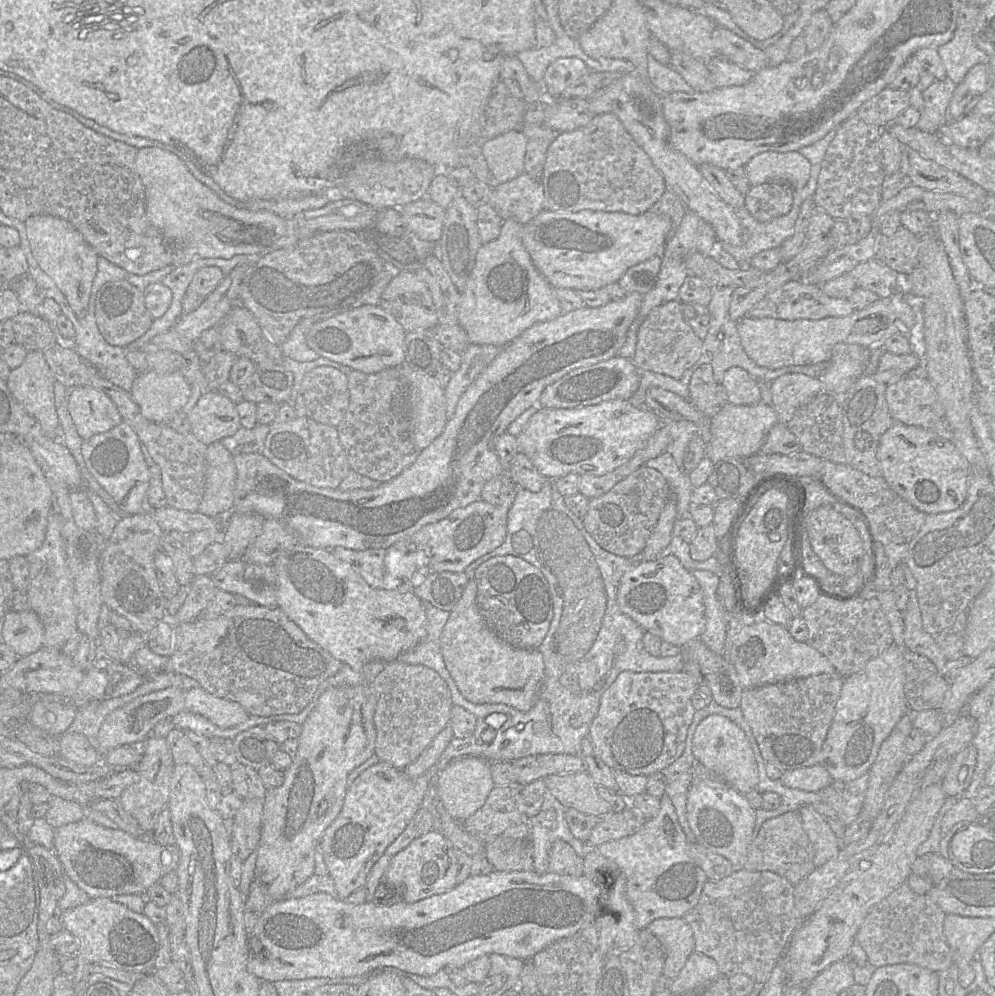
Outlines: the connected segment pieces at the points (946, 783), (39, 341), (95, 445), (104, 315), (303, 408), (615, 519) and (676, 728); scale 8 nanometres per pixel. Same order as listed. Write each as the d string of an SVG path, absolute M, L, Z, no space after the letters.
M969 745L958 753L950 763L947 774L941 782L947 797L961 795L970 785L977 762L977 750Z
M22 309L12 323L15 342L27 351L44 350L57 341L54 328L35 313Z
M122 421L109 431L84 441L82 456L89 473L113 498L122 515L148 511L146 495L149 487L149 466L141 450L141 441L131 425Z
M125 279L106 283L100 289L96 297L95 318L106 342L120 347L125 347L143 336L154 320L145 306L143 291Z
M320 366L306 373L293 402L296 417L307 417L314 421L337 427L349 406L348 377L331 366Z
M642 465L606 494L589 499L587 512L582 518L583 525L602 549L632 558L645 548L660 513L669 501L670 492L670 484L658 470Z
M684 671L621 672L603 693L597 714L590 723L588 738L595 753L615 774L650 776L662 771L676 761L685 749L688 728L696 711L692 696L697 687L695 678Z

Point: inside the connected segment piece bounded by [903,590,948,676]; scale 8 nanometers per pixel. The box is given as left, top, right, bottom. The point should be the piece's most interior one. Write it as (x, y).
(917, 640)

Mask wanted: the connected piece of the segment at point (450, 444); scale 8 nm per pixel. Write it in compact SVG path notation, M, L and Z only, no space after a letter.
M626 293L621 300L610 300L606 305L584 307L563 313L554 320L537 323L503 347L501 353L477 377L461 396L454 416L447 422L442 434L422 450L415 462L394 479L379 487L364 490L340 491L318 488L297 481L272 464L262 453L247 453L234 456L236 480L233 511L257 513L265 518L283 522L299 538L301 543L314 548L332 550L344 547L351 550L385 549L405 539L424 526L448 517L453 511L468 506L480 499L484 485L493 478L510 479L507 467L503 466L495 451L495 444L508 426L524 411L538 405L544 389L561 379L570 371L599 363L618 356L625 344L632 325L640 316L642 294Z

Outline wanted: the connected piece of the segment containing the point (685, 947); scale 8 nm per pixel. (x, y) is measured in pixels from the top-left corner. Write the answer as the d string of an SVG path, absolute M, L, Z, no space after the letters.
M661 918L646 928L665 950L663 976L674 980L695 951L693 930L684 918Z

